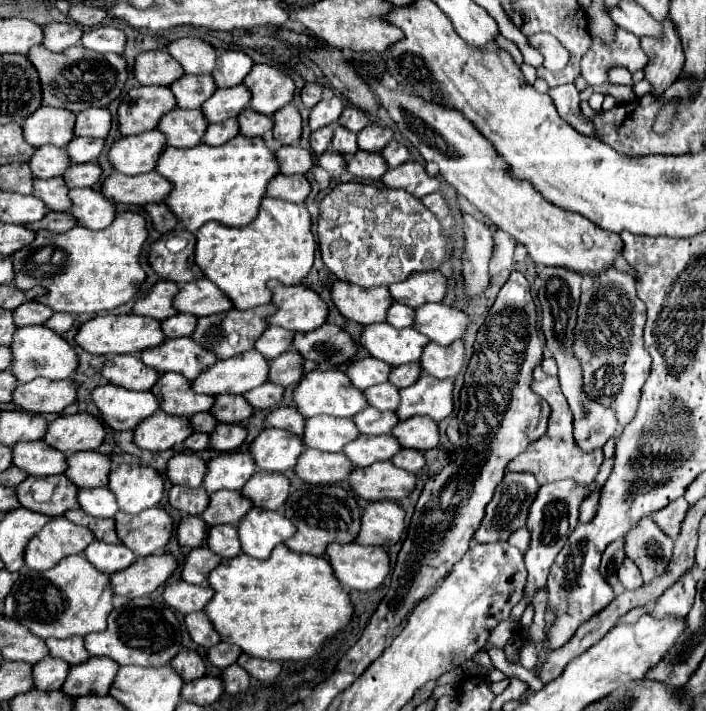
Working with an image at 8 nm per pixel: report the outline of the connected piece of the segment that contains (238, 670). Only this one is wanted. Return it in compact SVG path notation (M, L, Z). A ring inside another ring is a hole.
M234 663L234 665L230 665L228 669L222 671L222 681L224 681L224 691L230 693L230 695L248 691L250 685L252 685L250 675L248 675L246 669L240 667L238 663Z

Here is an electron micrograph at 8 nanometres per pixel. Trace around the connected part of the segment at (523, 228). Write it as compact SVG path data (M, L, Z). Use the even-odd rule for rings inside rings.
M374 83L374 91L388 115L396 121L400 133L420 155L426 161L434 161L440 167L440 175L454 185L460 195L484 211L496 227L520 241L534 263L568 267L582 275L592 271L598 275L614 263L614 257L622 251L622 239L616 233L608 233L590 219L548 203L532 183L510 177L508 163L472 123L466 123L460 111L448 111L446 107L436 107L436 103L424 103L424 99L416 97L396 97L396 93L388 91L382 83Z

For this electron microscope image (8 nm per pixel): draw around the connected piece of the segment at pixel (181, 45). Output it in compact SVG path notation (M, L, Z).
M184 37L172 41L168 45L168 53L174 59L178 59L178 63L182 63L188 75L210 73L216 67L216 57L218 57L218 51L210 43L196 37Z

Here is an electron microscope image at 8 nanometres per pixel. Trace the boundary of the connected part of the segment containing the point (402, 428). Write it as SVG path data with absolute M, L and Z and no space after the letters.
M412 417L406 421L400 421L398 427L394 427L392 435L410 449L428 451L434 449L440 443L440 429L438 423L430 417Z

